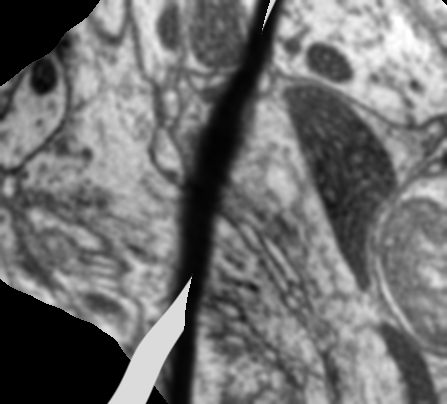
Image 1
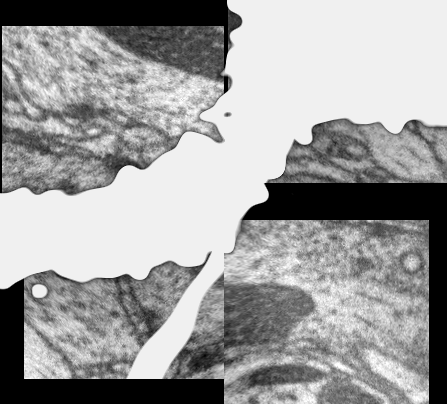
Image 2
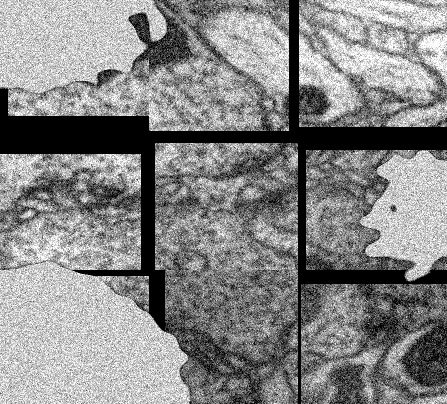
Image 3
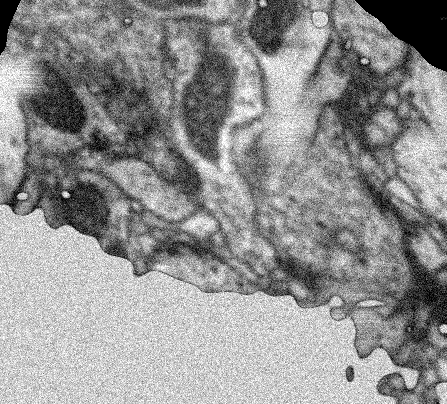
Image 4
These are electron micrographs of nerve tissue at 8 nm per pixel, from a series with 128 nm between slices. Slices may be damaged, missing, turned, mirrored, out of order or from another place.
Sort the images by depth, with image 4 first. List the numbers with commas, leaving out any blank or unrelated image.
4, 3, 2, 1

